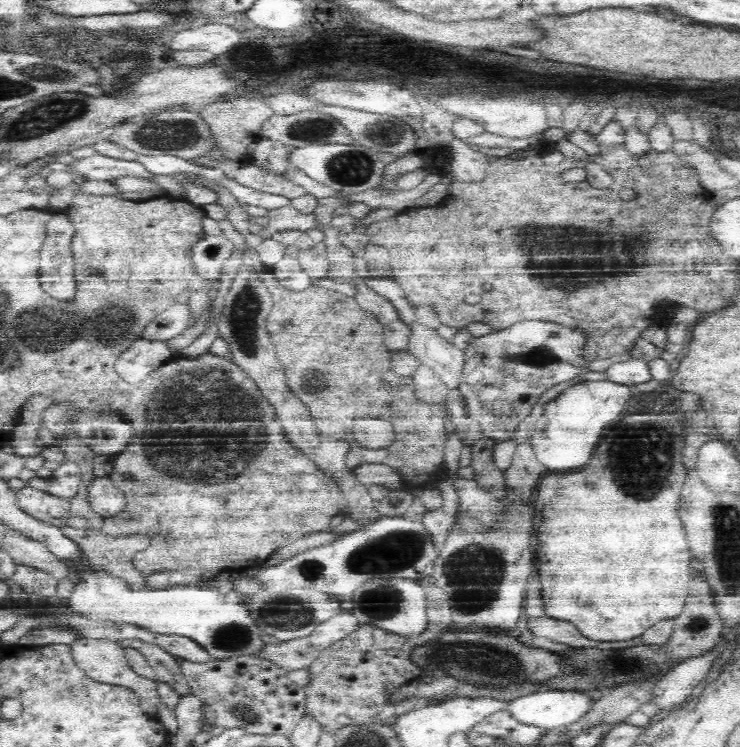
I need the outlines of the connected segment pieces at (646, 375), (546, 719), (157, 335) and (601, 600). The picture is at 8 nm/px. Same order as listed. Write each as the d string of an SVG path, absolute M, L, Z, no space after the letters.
M636 357L623 362L607 364L603 373L606 380L632 389L636 384L644 384L652 379L647 363Z
M548 690L515 698L503 710L520 724L547 731L574 722L587 712L592 702L587 694Z
M176 304L172 308L166 309L166 312L160 313L156 320L146 324L146 328L140 332L140 338L152 342L165 342L182 334L190 324L188 310L190 308L184 308L182 304Z
M676 414L620 415L616 424L604 428L604 436L584 470L547 475L537 482L542 518L536 536L536 554L540 560L542 594L548 616L552 614L552 618L576 622L588 638L626 640L642 634L646 630L642 626L652 626L660 618L682 613L692 574L692 554L679 513L681 493L690 471L684 462L684 446L692 431L686 426L700 426L686 422L688 420Z

